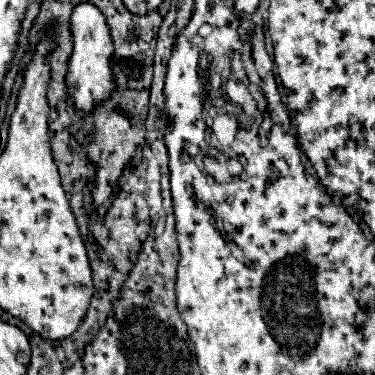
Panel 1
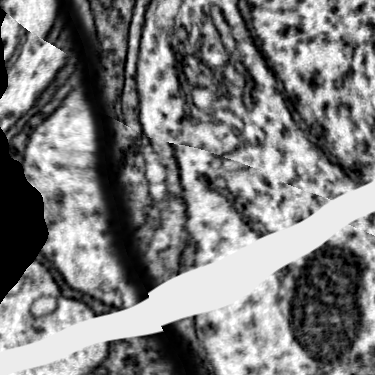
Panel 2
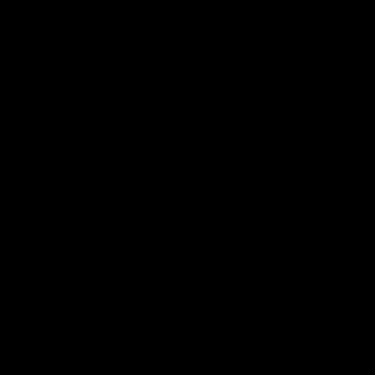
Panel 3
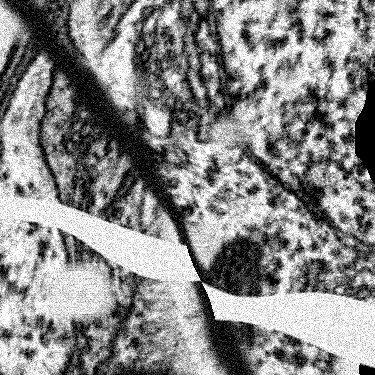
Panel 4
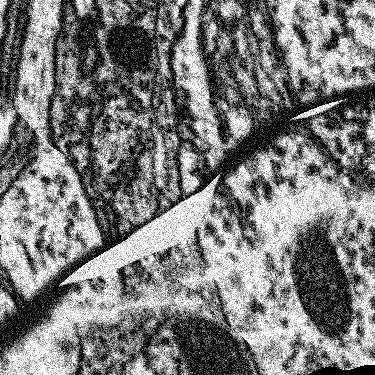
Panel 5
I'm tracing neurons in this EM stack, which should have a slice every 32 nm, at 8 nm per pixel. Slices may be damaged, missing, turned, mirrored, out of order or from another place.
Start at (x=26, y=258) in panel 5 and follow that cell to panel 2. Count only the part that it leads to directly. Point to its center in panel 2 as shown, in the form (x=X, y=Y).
(x=94, y=212)

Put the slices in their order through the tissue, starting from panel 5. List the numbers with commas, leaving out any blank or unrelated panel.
5, 4, 1, 2

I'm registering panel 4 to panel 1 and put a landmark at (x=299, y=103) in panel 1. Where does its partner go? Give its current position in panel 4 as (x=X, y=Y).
(x=244, y=88)

